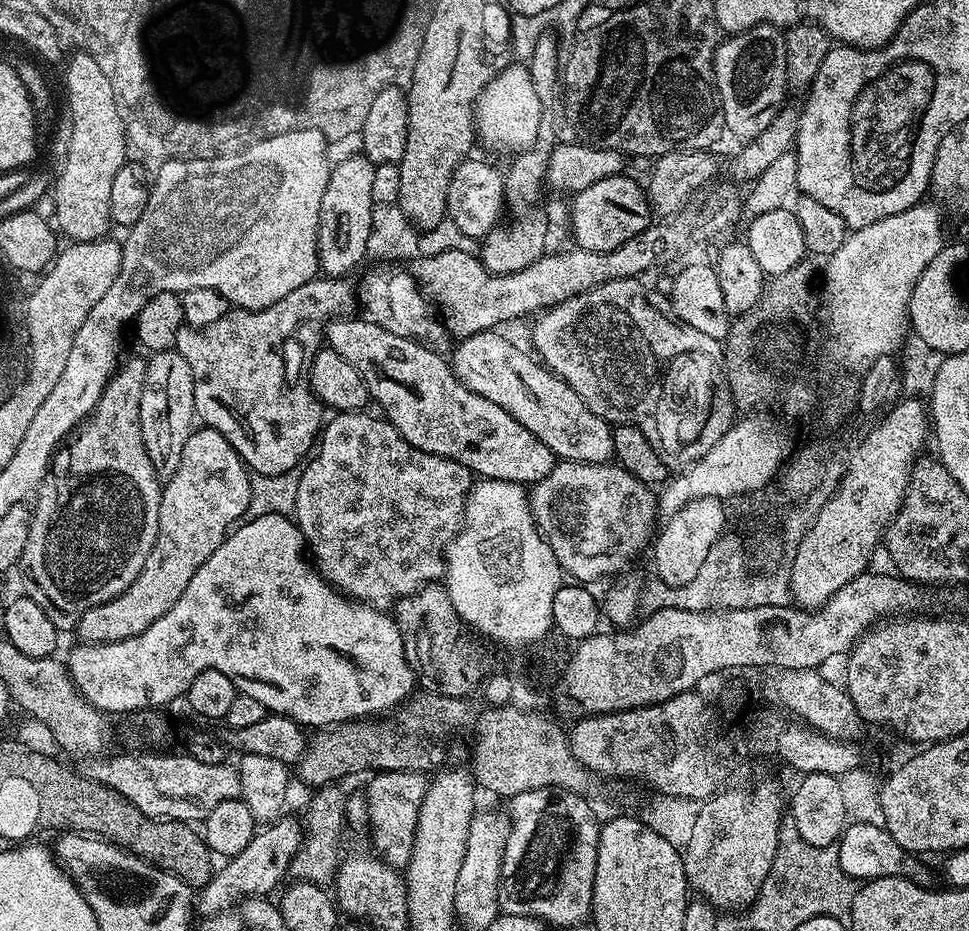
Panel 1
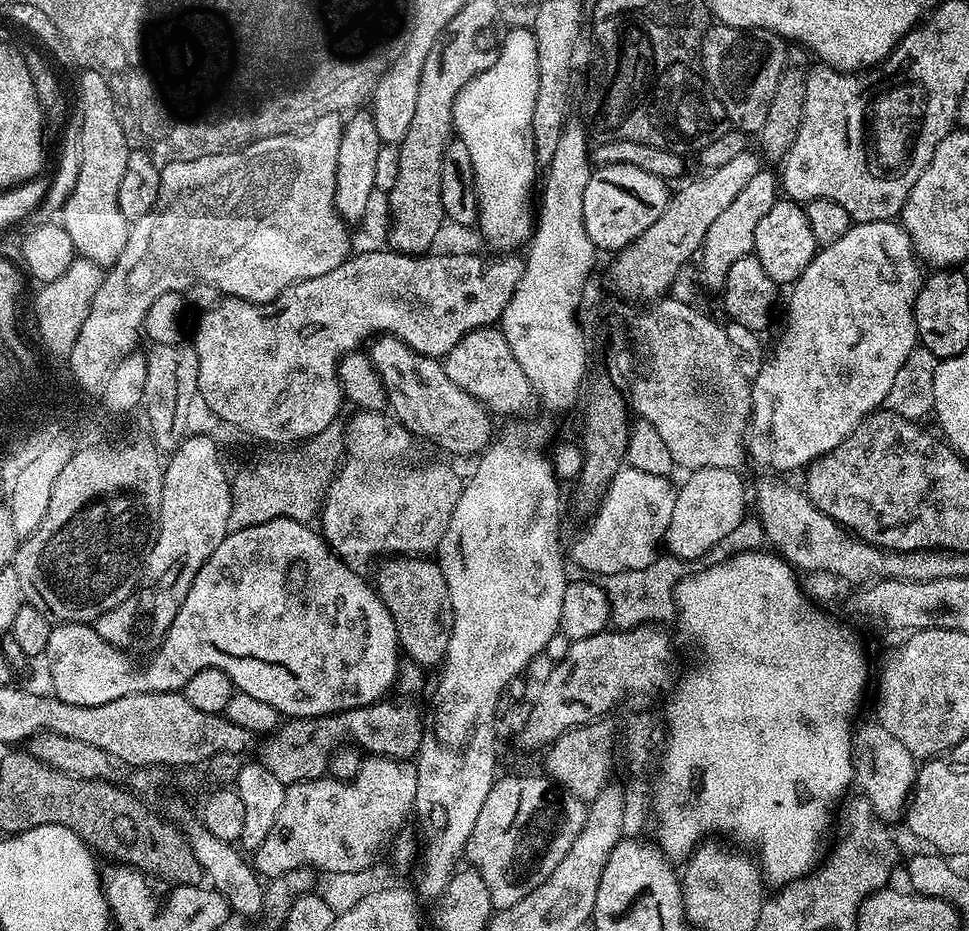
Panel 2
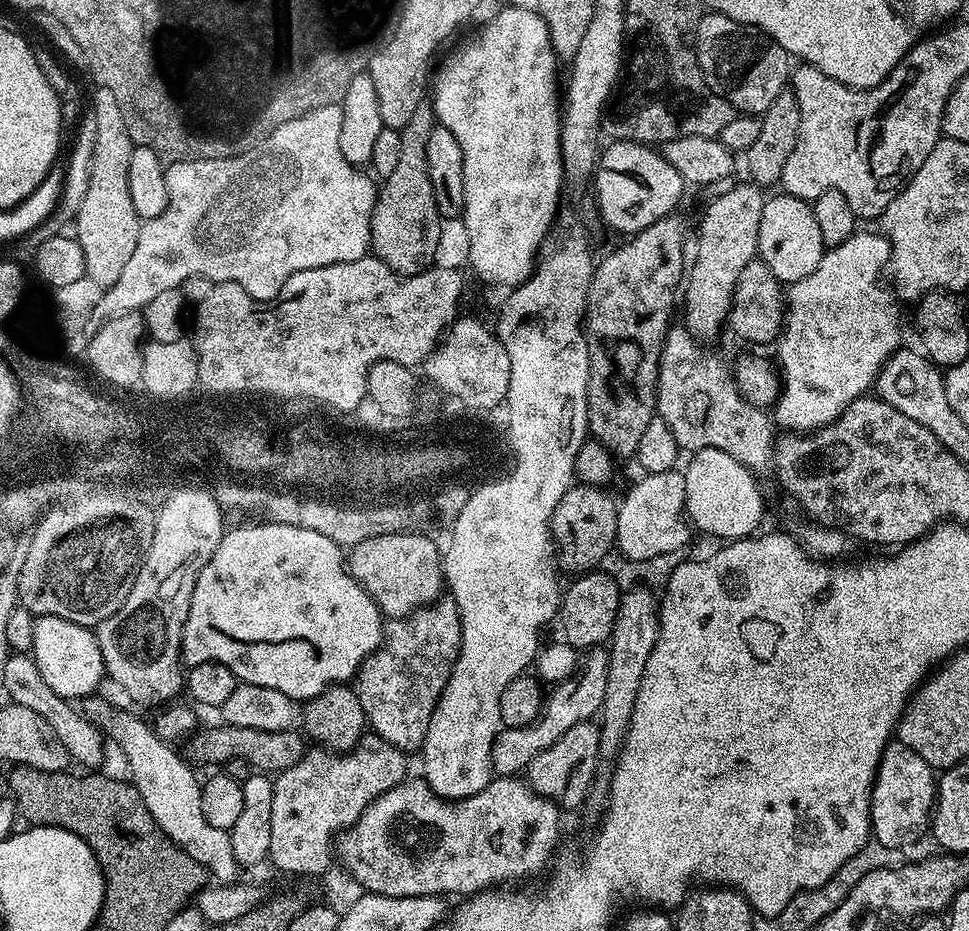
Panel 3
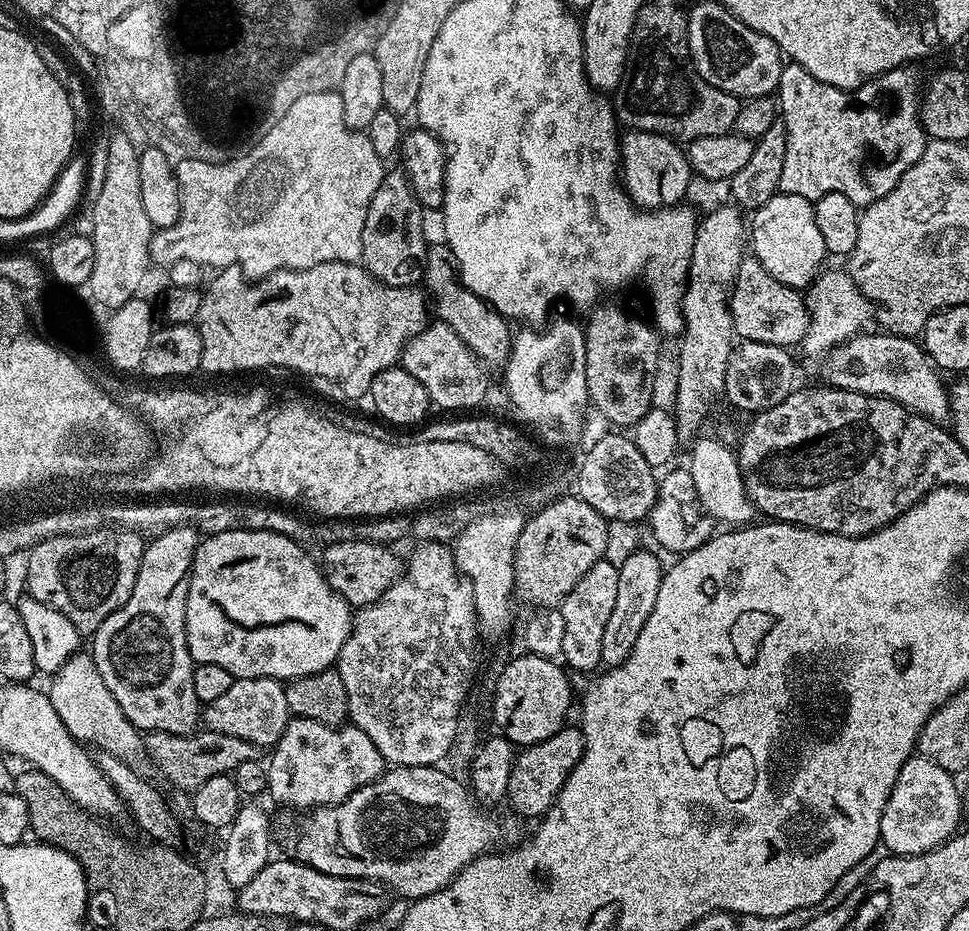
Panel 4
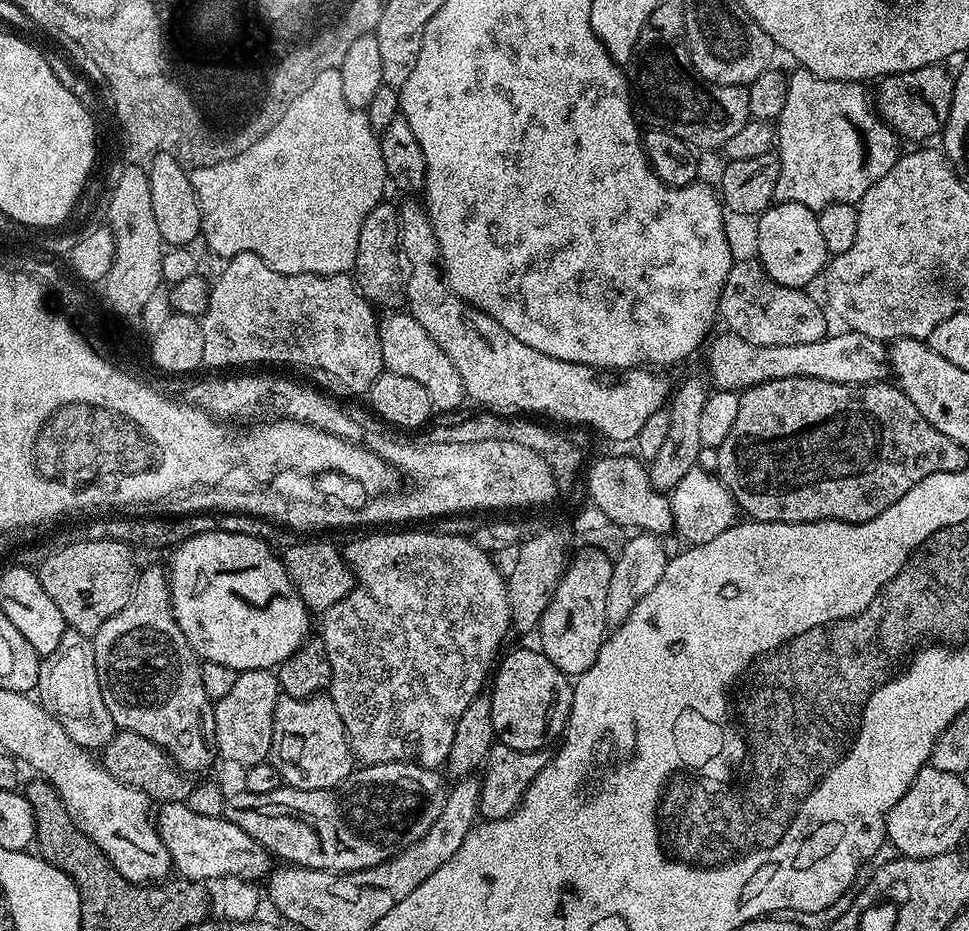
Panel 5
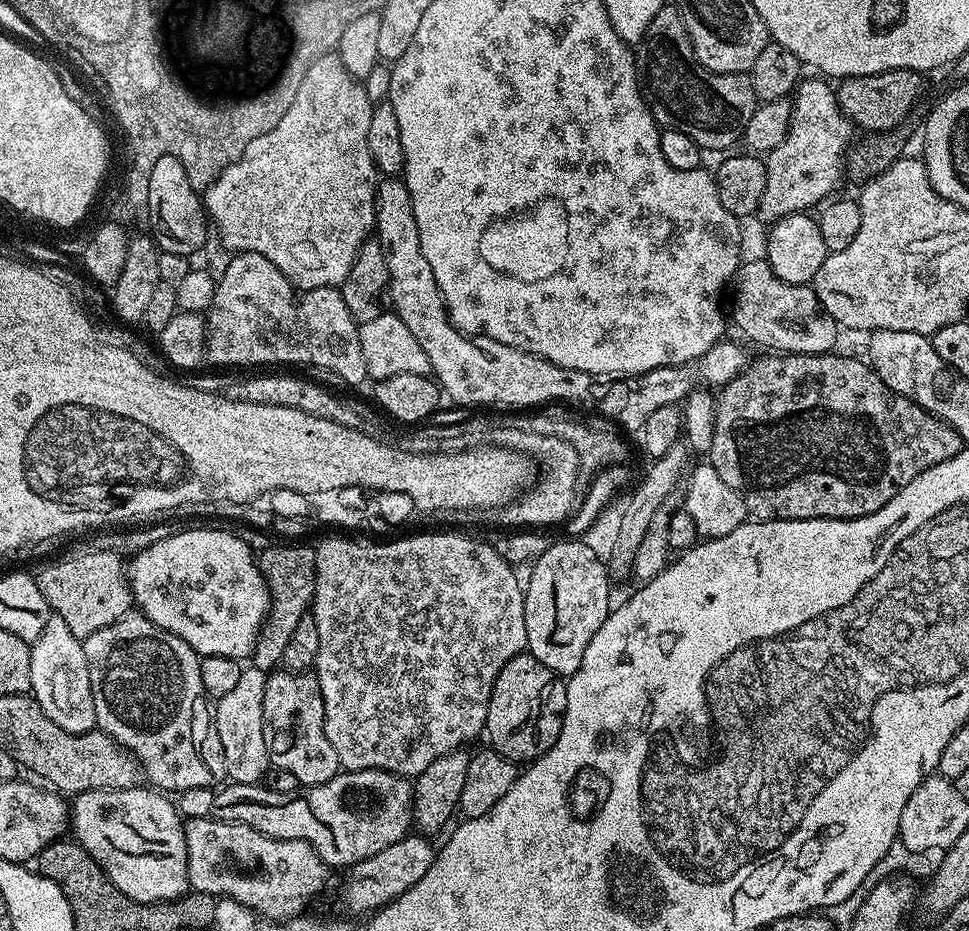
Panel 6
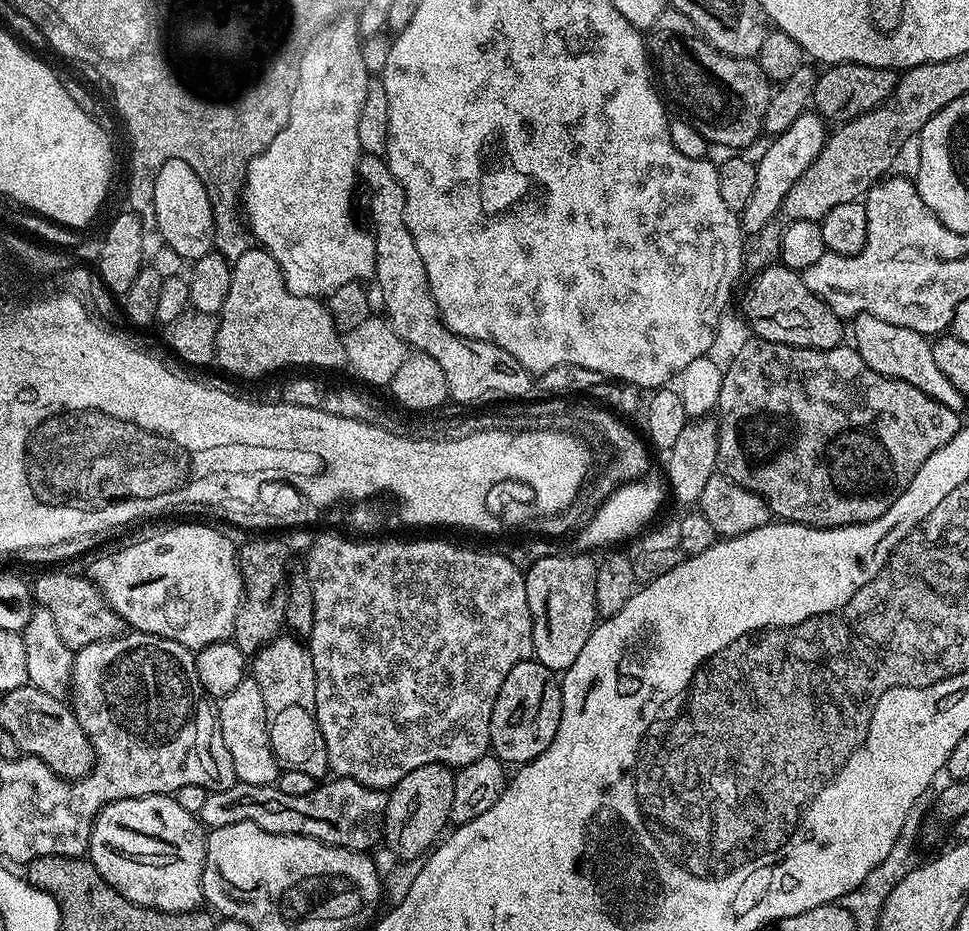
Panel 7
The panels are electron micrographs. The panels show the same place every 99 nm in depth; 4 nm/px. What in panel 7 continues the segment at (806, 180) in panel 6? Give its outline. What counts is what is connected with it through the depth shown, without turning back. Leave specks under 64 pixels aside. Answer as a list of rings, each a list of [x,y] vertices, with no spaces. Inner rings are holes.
[[[809,110],[796,119],[794,126],[790,126],[790,130],[786,130],[768,144],[766,154],[763,155],[761,161],[755,164],[754,194],[751,196],[750,202],[746,202],[746,206],[738,214],[740,226],[745,233],[758,234],[771,220],[775,220],[776,215],[780,213],[782,202],[786,198],[786,194],[790,194],[790,188],[794,186],[794,182],[798,182],[798,178],[802,178],[802,174],[806,174],[810,162],[814,162],[814,158],[818,158],[826,139],[824,127],[826,127],[824,117],[815,110]]]

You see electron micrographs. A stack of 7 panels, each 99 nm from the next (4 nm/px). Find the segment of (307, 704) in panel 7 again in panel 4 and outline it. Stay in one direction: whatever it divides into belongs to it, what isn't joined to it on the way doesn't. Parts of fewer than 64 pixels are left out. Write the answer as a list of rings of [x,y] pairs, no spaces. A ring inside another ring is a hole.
[[[300,717],[289,719],[282,738],[271,749],[272,761],[267,761],[267,795],[272,795],[280,804],[296,810],[323,808],[326,804],[337,804],[354,790],[374,782],[386,771],[386,762],[382,754],[358,730],[355,724],[348,722],[343,726],[332,727],[314,718]]]

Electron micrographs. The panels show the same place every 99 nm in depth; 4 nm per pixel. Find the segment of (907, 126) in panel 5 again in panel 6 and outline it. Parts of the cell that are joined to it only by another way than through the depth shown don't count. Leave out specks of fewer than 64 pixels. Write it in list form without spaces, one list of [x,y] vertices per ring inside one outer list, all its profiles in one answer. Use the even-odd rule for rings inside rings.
[[[909,68],[886,70],[865,76],[846,76],[835,89],[840,109],[848,115],[857,129],[865,128],[865,133],[891,132],[901,127],[900,123],[912,112],[912,107],[924,92],[925,77]]]

